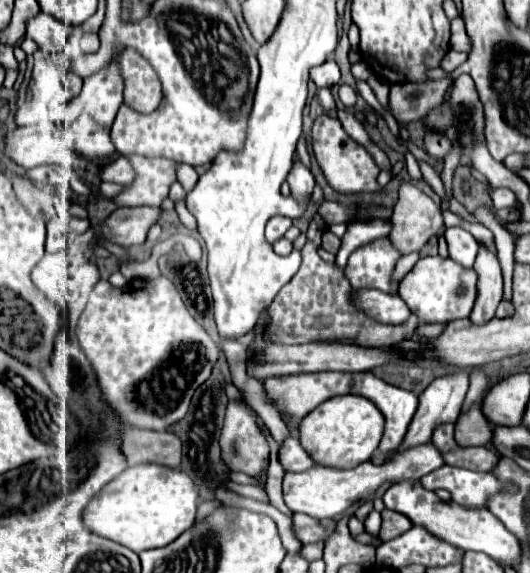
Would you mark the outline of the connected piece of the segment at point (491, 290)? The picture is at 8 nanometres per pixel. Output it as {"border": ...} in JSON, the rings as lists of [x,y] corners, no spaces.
{"border":[[[480,244],[474,270],[478,274],[478,298],[476,306],[472,308],[470,320],[472,324],[484,324],[494,318],[496,306],[502,300],[502,270],[496,250]]]}

